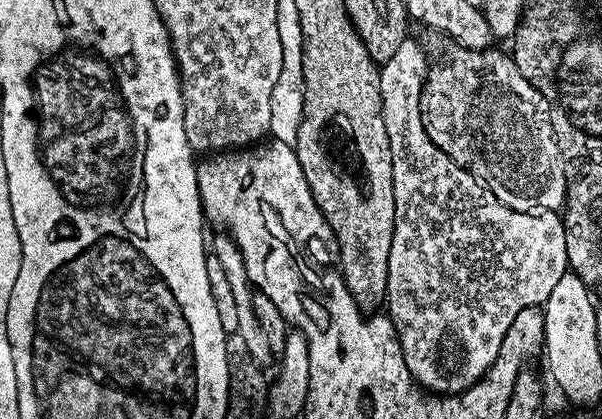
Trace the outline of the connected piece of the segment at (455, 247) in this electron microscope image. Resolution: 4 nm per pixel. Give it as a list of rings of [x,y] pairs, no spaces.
[[[408,38],[405,42],[401,42],[401,46],[393,54],[393,58],[389,58],[389,62],[382,64],[379,69],[381,110],[385,118],[385,134],[389,134],[389,150],[393,154],[393,206],[395,207],[393,244],[389,246],[385,308],[391,321],[395,324],[395,333],[399,335],[399,345],[403,351],[405,366],[409,366],[409,374],[415,379],[416,384],[432,394],[456,396],[469,386],[473,386],[491,369],[501,348],[501,342],[505,340],[509,326],[513,326],[513,318],[517,318],[517,314],[521,314],[521,310],[532,306],[542,306],[549,298],[549,294],[553,294],[553,286],[557,286],[557,282],[561,282],[561,278],[568,275],[569,265],[565,250],[563,218],[559,212],[518,212],[505,206],[491,193],[491,189],[480,184],[461,166],[457,166],[457,162],[453,162],[453,158],[449,158],[449,154],[445,154],[431,141],[429,134],[425,134],[419,103],[421,102],[421,90],[427,81],[428,71],[427,56],[415,38]]]

